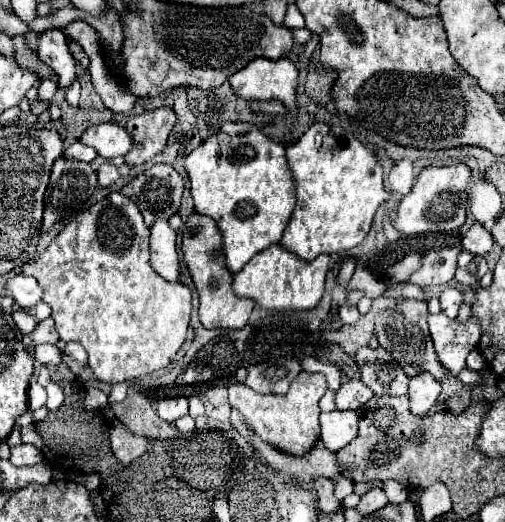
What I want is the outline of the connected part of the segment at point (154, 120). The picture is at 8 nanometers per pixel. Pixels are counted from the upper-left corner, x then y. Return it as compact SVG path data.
M158 108L148 110L140 116L130 116L126 130L132 134L136 144L124 158L126 164L140 166L158 156L164 150L174 124L176 124L174 108Z

